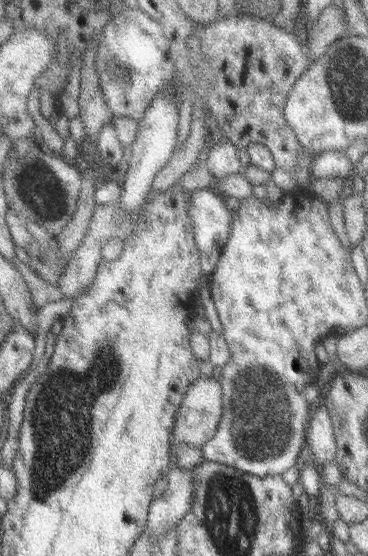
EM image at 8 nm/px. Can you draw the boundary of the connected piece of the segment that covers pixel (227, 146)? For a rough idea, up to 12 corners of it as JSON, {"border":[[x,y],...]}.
{"border":[[212,142],[204,160],[213,178],[240,173],[236,146]]}

